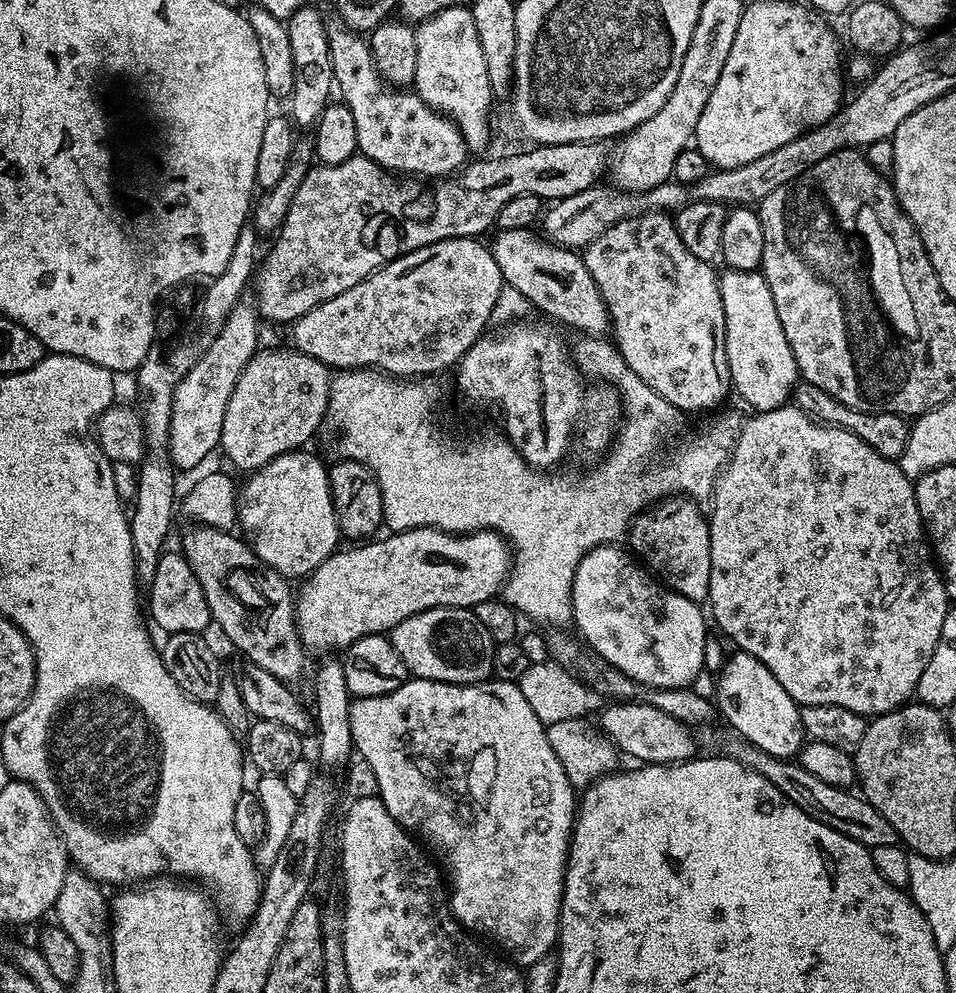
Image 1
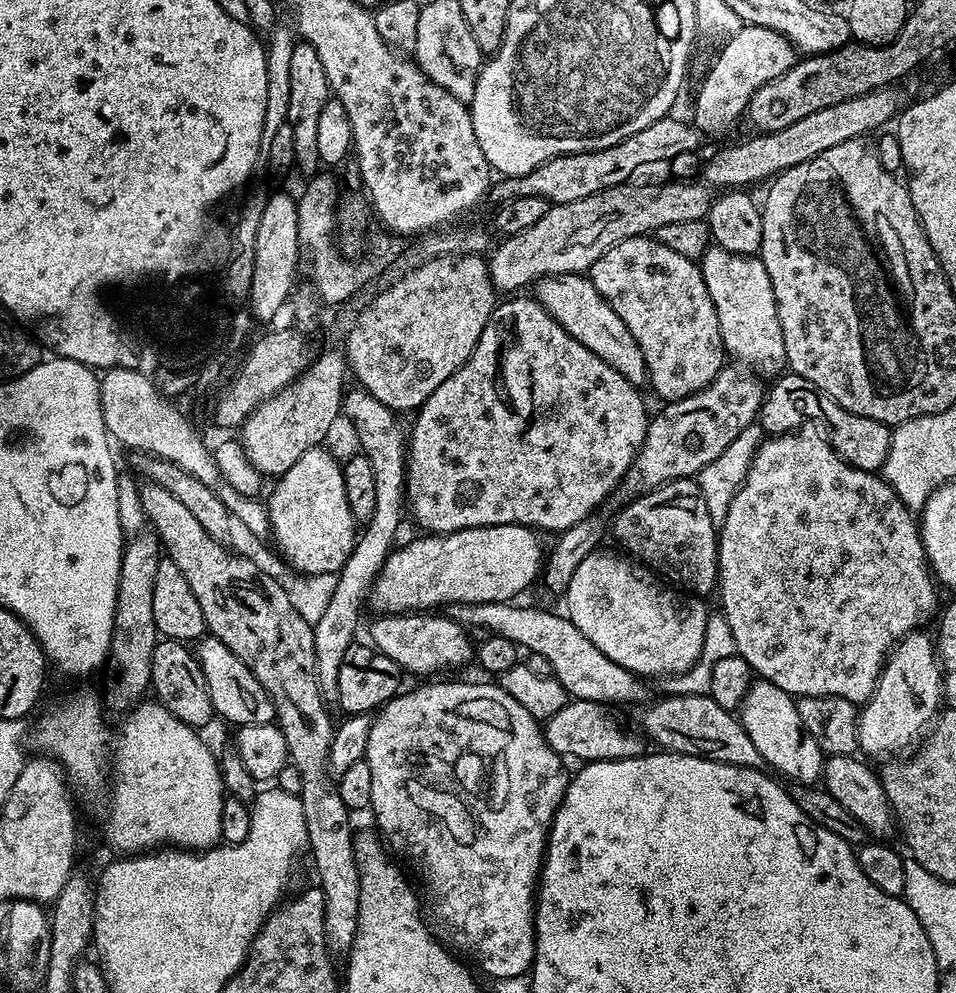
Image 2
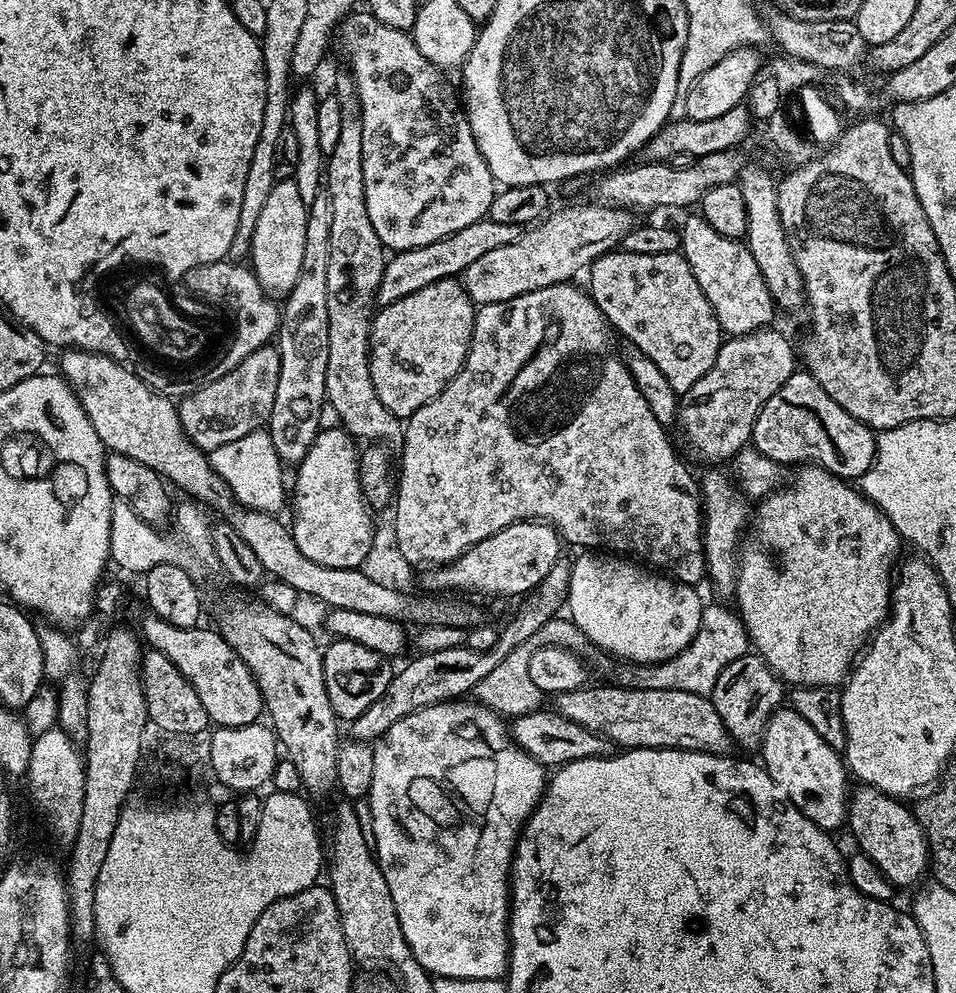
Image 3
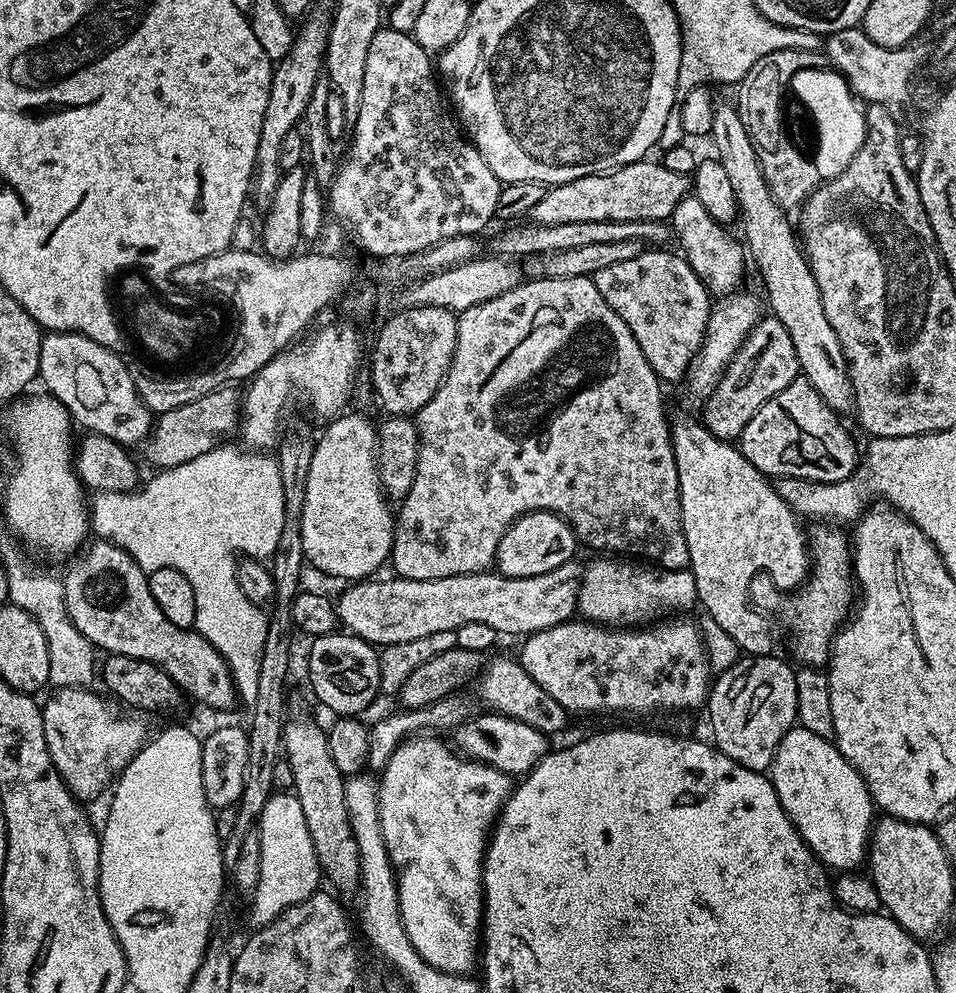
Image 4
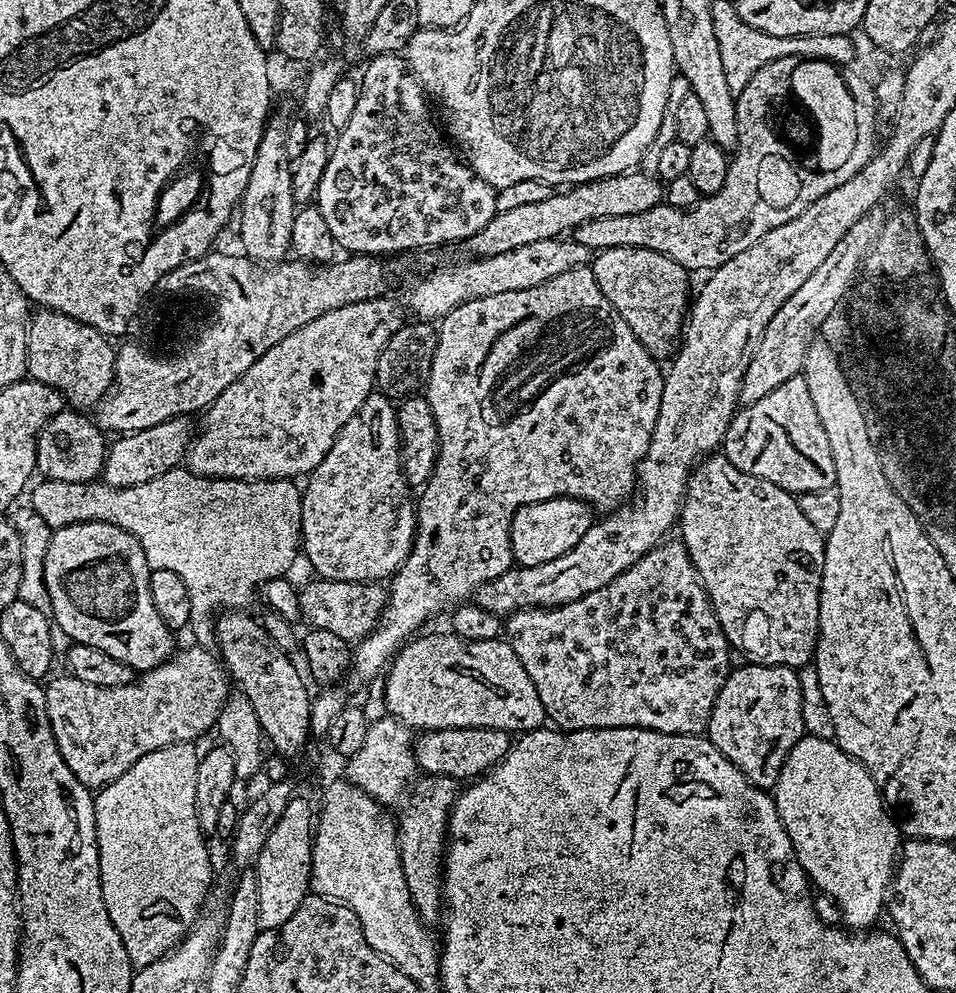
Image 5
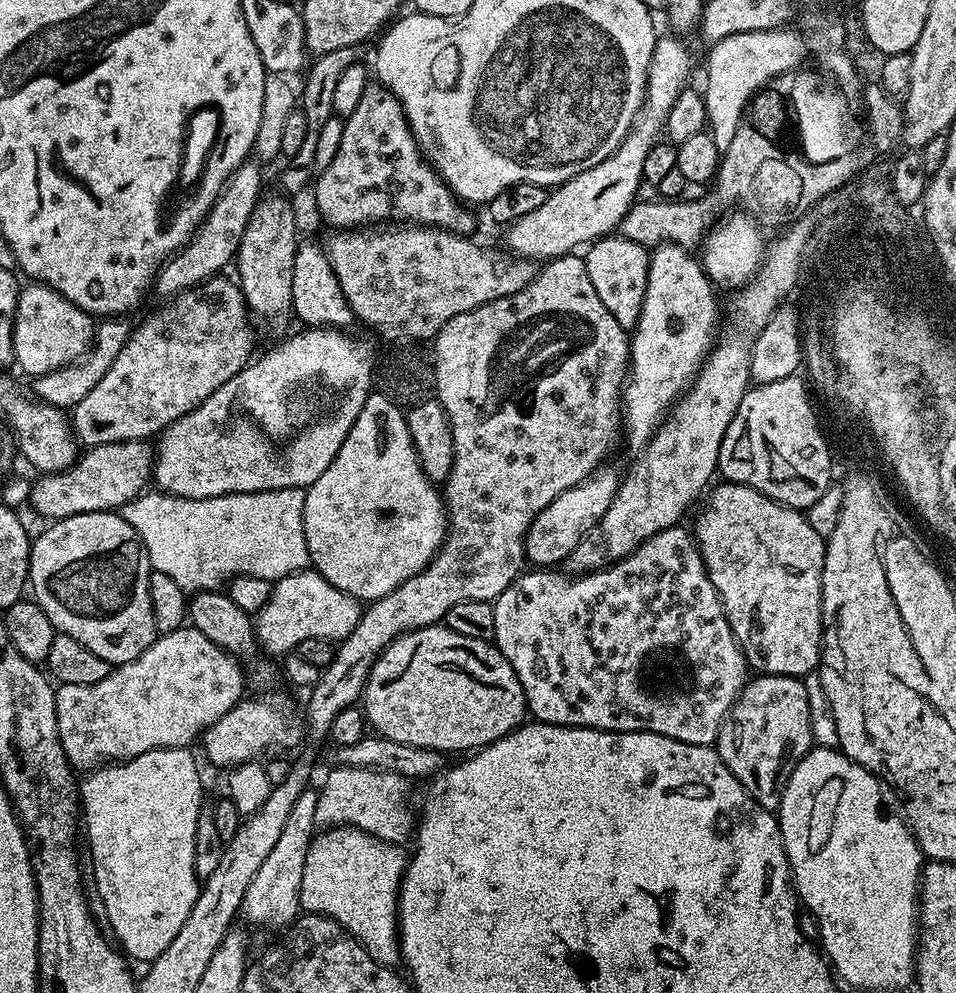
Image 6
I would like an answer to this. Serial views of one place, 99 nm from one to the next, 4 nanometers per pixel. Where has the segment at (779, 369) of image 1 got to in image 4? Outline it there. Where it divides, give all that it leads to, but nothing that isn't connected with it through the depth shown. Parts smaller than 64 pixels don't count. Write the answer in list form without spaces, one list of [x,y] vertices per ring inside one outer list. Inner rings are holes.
[[[691,194],[682,198],[678,206],[674,206],[674,214],[670,221],[671,231],[680,239],[679,251],[688,265],[698,274],[698,278],[713,297],[723,298],[741,287],[744,280],[744,260],[746,248],[739,239],[728,236],[725,225],[720,224],[710,214],[706,214],[706,206],[698,202]]]

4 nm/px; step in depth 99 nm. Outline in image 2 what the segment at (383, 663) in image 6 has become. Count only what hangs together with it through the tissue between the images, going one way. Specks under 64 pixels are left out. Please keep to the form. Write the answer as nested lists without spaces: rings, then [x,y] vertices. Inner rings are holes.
[[[665,695],[661,699],[653,699],[641,711],[645,712],[640,716],[640,724],[645,732],[643,735],[649,741],[652,739],[657,749],[681,752],[687,756],[701,756],[707,760],[717,760],[739,768],[765,767],[758,749],[754,747],[754,742],[750,742],[750,734],[746,734],[739,719],[729,709],[718,706],[718,702],[714,702],[711,695]]]

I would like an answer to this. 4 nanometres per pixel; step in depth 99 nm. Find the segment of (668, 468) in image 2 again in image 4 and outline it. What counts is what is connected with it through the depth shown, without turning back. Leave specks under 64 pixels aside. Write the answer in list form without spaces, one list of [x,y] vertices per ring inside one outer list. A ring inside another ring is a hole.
[[[765,315],[756,321],[743,346],[729,362],[723,378],[703,401],[704,427],[709,428],[719,440],[735,441],[742,430],[746,430],[746,422],[758,414],[760,407],[770,402],[774,394],[786,390],[786,386],[790,386],[790,382],[794,382],[800,375],[799,358],[794,352],[786,326],[776,316]]]

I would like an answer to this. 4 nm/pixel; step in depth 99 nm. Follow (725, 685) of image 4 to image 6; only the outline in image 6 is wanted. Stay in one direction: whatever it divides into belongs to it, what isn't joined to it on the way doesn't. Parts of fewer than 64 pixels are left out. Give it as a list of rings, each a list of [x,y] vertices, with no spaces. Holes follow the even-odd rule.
[[[756,674],[753,677],[753,680],[751,677],[745,683],[736,697],[736,703],[728,711],[714,747],[724,765],[734,774],[734,778],[742,782],[742,786],[760,803],[761,808],[776,810],[780,807],[780,795],[784,792],[794,766],[798,766],[798,762],[802,762],[802,758],[814,747],[810,730],[810,702],[806,698],[803,679],[767,674]]]

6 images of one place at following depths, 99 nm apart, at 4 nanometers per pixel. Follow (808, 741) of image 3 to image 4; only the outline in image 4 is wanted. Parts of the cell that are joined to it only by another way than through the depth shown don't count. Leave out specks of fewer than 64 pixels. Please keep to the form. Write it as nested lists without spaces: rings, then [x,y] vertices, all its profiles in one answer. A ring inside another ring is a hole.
[[[794,726],[774,754],[770,779],[780,806],[825,869],[851,872],[865,863],[874,823],[872,795],[855,766],[832,740],[823,740],[818,734],[810,734],[810,730]]]

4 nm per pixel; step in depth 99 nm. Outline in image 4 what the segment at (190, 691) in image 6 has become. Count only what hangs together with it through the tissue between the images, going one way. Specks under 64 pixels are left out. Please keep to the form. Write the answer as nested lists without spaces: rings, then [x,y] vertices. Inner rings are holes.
[[[87,687],[57,688],[42,704],[46,750],[50,750],[50,758],[64,785],[81,802],[89,802],[104,787],[107,789],[114,777],[140,753],[150,736],[147,715],[122,710],[119,703],[103,700],[94,691]]]

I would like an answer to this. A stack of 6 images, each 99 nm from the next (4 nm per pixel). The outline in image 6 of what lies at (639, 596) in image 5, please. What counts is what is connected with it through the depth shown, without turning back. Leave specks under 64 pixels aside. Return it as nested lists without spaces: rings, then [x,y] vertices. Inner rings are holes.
[[[684,526],[675,528],[667,528],[658,534],[654,534],[646,542],[642,542],[642,546],[638,546],[626,558],[622,558],[616,564],[611,564],[609,568],[601,568],[598,572],[589,572],[587,574],[565,574],[560,570],[528,570],[523,574],[517,575],[513,584],[505,590],[501,596],[494,601],[492,609],[494,610],[494,643],[506,658],[506,662],[510,662],[510,666],[514,666],[514,674],[518,674],[518,682],[522,682],[522,690],[524,697],[528,703],[528,712],[531,713],[541,724],[566,724],[569,728],[598,728],[601,732],[653,732],[654,734],[662,734],[666,738],[674,738],[681,740],[687,744],[707,744],[715,745],[716,736],[720,732],[720,728],[724,724],[724,719],[728,716],[728,711],[736,703],[736,697],[744,688],[746,683],[746,661],[743,652],[740,651],[739,644],[736,643],[736,635],[730,630],[730,622],[724,613],[724,607],[720,601],[718,590],[714,590],[714,582],[710,582],[708,571],[704,565],[704,559],[700,553],[700,549],[696,547],[696,542],[691,531],[688,532]]]

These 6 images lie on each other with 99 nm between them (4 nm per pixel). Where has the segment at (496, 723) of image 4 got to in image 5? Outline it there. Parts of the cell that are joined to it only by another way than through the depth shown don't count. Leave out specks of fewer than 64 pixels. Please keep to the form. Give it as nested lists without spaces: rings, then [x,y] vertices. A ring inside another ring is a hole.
[[[451,728],[423,733],[415,741],[414,751],[416,766],[421,773],[429,776],[448,776],[457,782],[472,782],[502,763],[508,754],[509,747],[509,733],[502,730]]]

